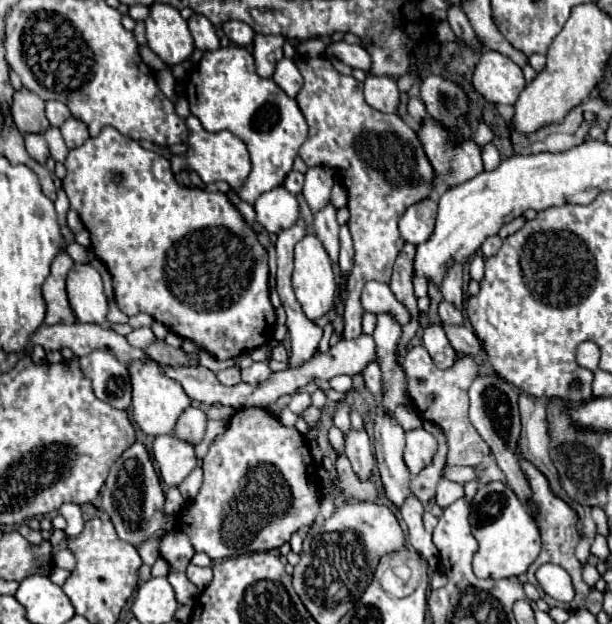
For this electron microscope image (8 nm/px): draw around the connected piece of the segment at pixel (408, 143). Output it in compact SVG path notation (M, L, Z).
M295 57L293 59L297 69L301 71L305 85L297 95L297 105L303 111L307 125L309 125L309 137L299 149L299 157L307 163L307 167L315 165L325 165L331 167L339 173L341 185L347 189L349 195L349 229L353 235L353 245L355 245L355 265L351 271L351 279L347 281L347 301L345 301L345 339L355 339L363 333L361 329L361 319L365 315L359 295L363 291L363 285L367 281L381 281L389 283L391 281L391 271L393 263L403 247L403 239L399 235L397 223L403 215L403 211L423 199L427 199L433 193L433 179L435 171L423 151L423 145L413 129L405 125L405 121L399 115L387 115L381 113L373 107L369 107L363 99L363 83L359 83L355 77L347 77L335 71L331 61L327 57L317 57L317 59L307 59L307 57Z

